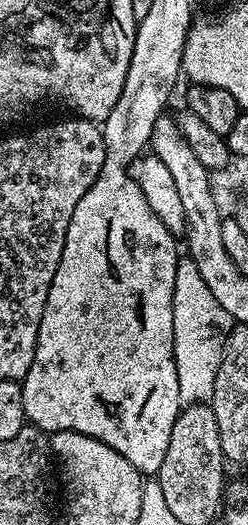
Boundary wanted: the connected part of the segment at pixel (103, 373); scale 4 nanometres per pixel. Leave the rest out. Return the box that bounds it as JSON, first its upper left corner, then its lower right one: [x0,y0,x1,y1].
[24,73,182,473]

